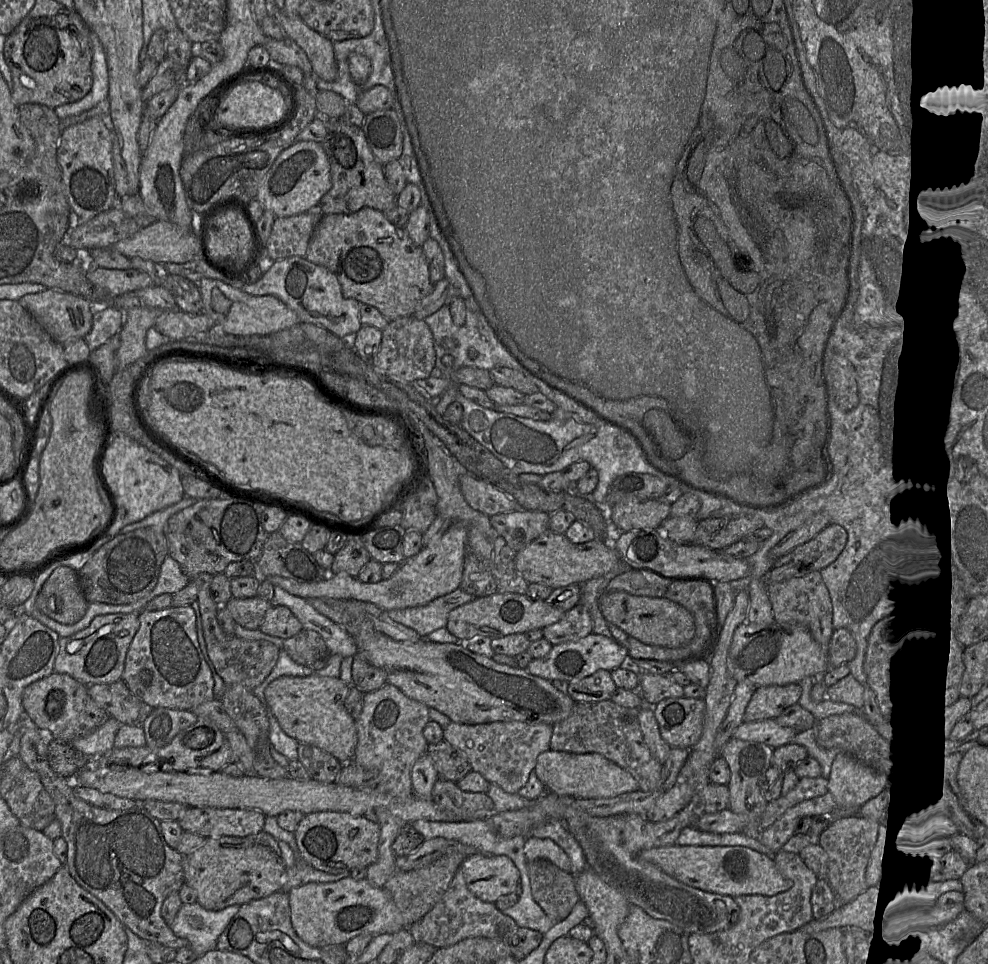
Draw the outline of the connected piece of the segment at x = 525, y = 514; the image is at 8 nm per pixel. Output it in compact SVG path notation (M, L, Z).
M519 508L490 517L494 529L516 552L549 529L550 514Z

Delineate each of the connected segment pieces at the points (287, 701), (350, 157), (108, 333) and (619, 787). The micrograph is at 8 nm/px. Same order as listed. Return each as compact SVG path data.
M316 675L281 676L265 688L264 695L284 733L299 743L312 745L330 753L344 764L353 760L357 744L355 720L344 705L349 689L350 685L339 678Z
M344 119L327 120L327 136L322 143L330 164L331 188L319 207L324 215L352 214L368 207L385 212L396 204L382 165L371 151L362 127Z
M94 305L92 328L84 337L91 351L118 333L124 323L124 311L115 305Z
M549 749L538 756L534 772L548 792L575 799L612 798L639 790L630 773L598 753L574 754Z

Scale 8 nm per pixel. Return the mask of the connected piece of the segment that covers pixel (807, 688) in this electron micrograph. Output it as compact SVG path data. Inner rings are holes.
M806 676L801 679L799 685L801 687L801 695L798 703L811 712L817 721L822 720L831 715L838 715L843 713L860 712L853 705L835 702L825 697L820 702L815 702L811 699L810 692L814 684L812 676Z

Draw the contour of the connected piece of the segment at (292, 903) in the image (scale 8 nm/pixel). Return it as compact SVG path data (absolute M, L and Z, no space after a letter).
M346 877L334 882L309 882L289 889L287 894L293 929L312 947L345 945L359 935L393 935L405 928L403 918L386 890L373 886L366 879Z

